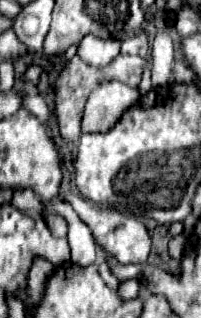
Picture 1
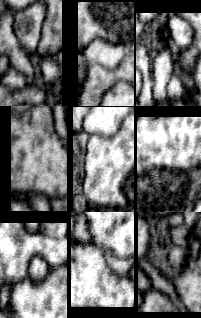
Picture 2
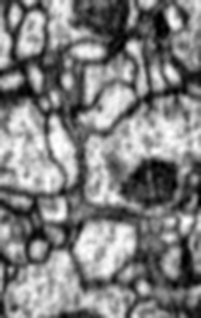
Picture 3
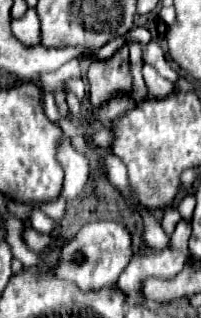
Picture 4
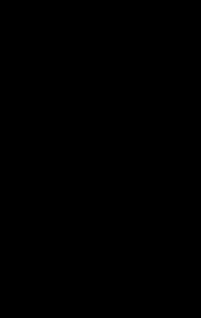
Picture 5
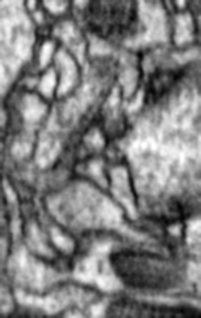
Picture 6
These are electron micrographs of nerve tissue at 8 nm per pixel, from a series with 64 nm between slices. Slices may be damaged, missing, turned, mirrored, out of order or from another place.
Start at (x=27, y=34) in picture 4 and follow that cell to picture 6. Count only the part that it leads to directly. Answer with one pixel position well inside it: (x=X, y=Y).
(x=184, y=29)

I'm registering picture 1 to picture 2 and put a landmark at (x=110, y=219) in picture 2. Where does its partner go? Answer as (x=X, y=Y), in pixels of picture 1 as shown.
(x=107, y=230)

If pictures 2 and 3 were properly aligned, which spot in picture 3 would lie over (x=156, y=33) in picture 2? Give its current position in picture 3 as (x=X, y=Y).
(x=155, y=21)

